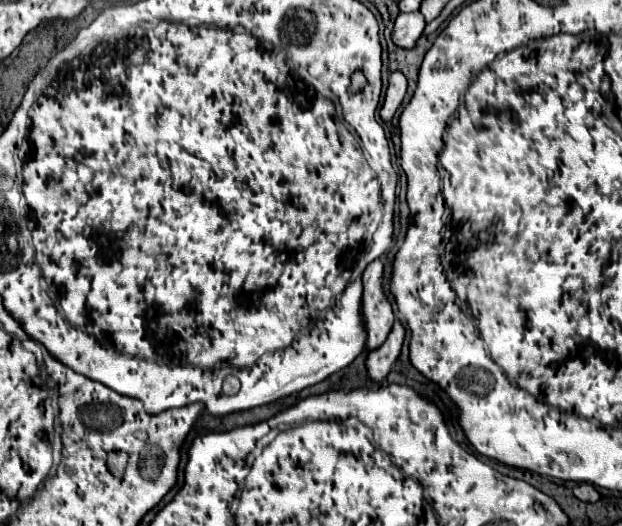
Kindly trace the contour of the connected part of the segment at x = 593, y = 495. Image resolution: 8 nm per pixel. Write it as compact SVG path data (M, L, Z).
M580 483L574 487L574 495L580 499L580 501L598 501L600 499L600 493L590 485L590 483Z

